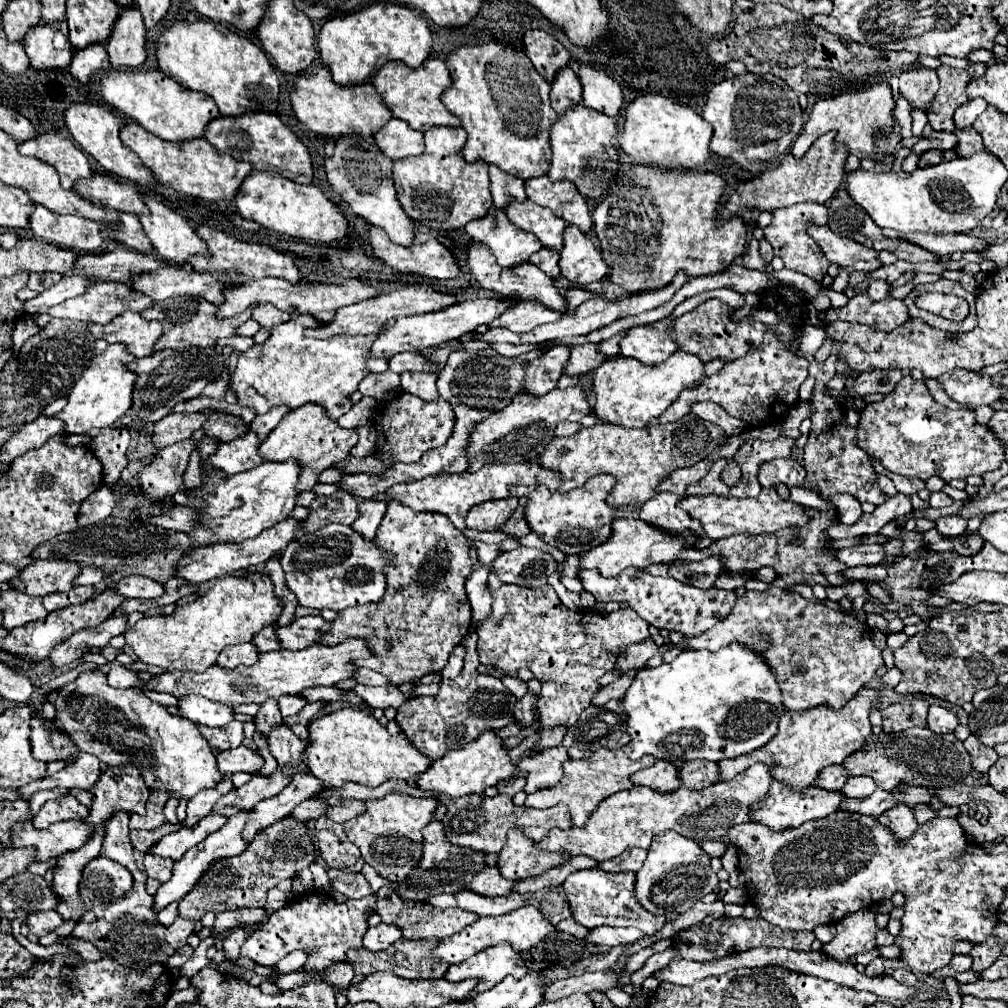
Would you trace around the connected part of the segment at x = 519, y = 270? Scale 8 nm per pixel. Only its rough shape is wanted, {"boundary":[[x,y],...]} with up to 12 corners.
{"boundary":[[487,246],[467,250],[473,278],[487,290],[567,308],[553,280],[531,262],[503,268]]}

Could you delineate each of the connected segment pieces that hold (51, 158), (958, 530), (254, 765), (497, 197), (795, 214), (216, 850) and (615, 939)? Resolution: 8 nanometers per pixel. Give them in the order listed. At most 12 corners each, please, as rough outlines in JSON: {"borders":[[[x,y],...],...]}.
{"borders":[[[57,132],[21,142],[19,152],[51,164],[65,190],[91,176],[87,156]],[[943,516],[937,530],[945,536],[959,536],[967,530],[961,516]],[[239,746],[217,754],[221,774],[259,774],[265,760]],[[489,164],[495,208],[527,200],[523,180]],[[823,204],[773,210],[763,232],[785,268],[821,282],[829,268],[805,224],[827,224]],[[251,810],[187,850],[155,894],[155,910],[179,902],[211,862],[247,848]],[[595,928],[587,940],[601,946],[633,944],[639,928]]]}

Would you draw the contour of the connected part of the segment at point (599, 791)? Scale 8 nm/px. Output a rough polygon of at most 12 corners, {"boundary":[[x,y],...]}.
{"boundary":[[631,746],[595,750],[567,760],[563,780],[527,796],[531,808],[567,804],[583,826],[599,802],[633,788],[634,761]]}

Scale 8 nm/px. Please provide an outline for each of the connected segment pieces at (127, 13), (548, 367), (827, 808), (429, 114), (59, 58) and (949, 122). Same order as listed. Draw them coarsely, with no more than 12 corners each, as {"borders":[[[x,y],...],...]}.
{"borders":[[[137,4],[121,8],[107,40],[113,68],[145,62]],[[553,346],[533,362],[525,392],[541,396],[557,388],[571,348]],[[773,780],[751,820],[773,830],[839,812],[843,792]],[[439,58],[387,62],[371,84],[413,130],[459,126],[441,102],[451,74]],[[37,24],[25,34],[31,66],[67,68],[67,24]],[[987,64],[939,66],[941,88],[929,104],[933,130],[953,132],[953,114],[967,102],[967,84]]]}

